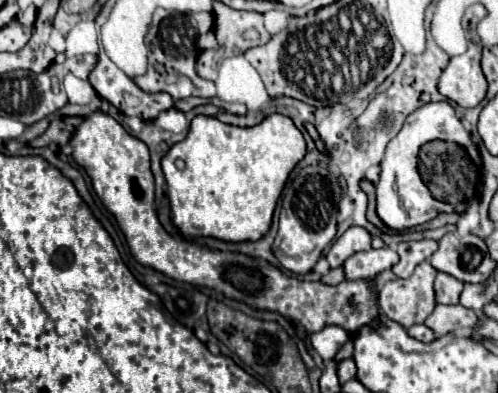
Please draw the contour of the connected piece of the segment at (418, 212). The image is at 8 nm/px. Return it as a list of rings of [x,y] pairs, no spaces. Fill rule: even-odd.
[[[440,101],[440,103],[426,103],[424,107],[416,109],[412,115],[408,115],[408,119],[404,121],[404,127],[400,129],[400,133],[388,143],[386,147],[386,155],[380,163],[380,181],[376,185],[376,213],[382,219],[382,223],[392,229],[392,231],[408,231],[416,225],[422,225],[430,219],[434,219],[440,213],[450,213],[454,211],[452,205],[446,205],[442,201],[436,201],[428,187],[422,183],[420,175],[418,175],[418,151],[424,143],[432,141],[432,139],[442,139],[442,141],[452,141],[458,143],[462,147],[468,149],[470,157],[474,161],[478,161],[476,155],[476,147],[470,139],[470,133],[462,127],[460,119],[456,117],[454,109],[450,103]],[[476,155],[476,157],[474,157]]]

